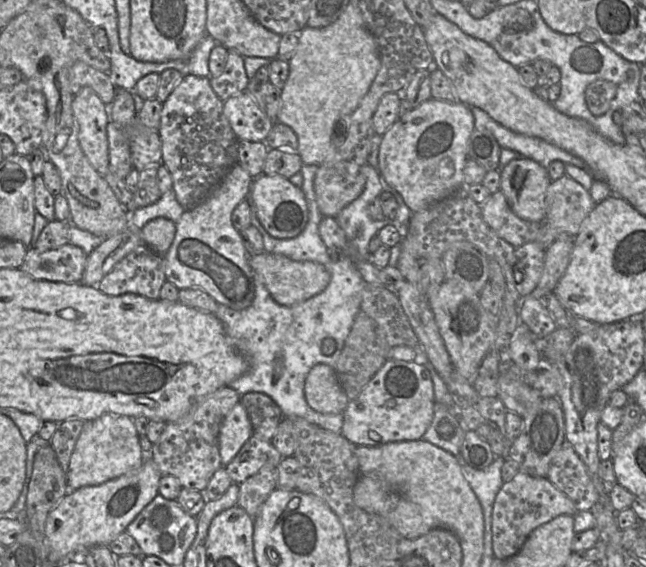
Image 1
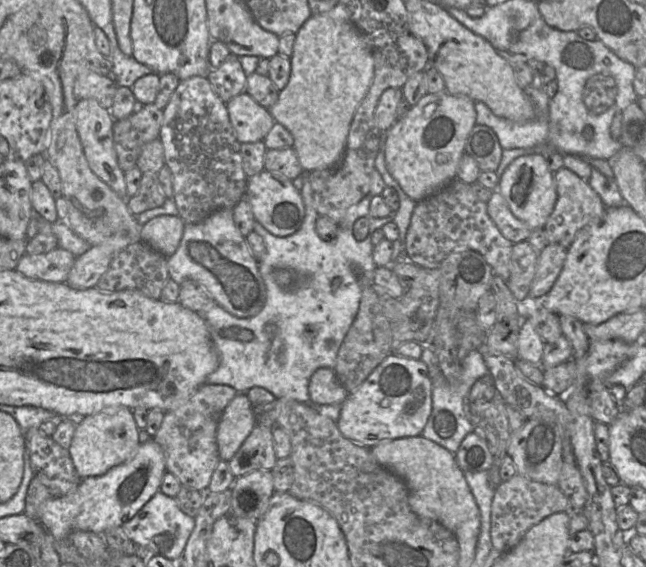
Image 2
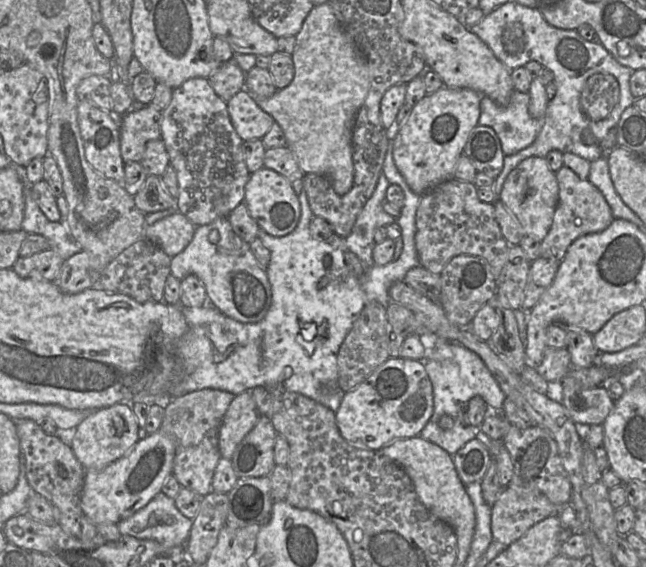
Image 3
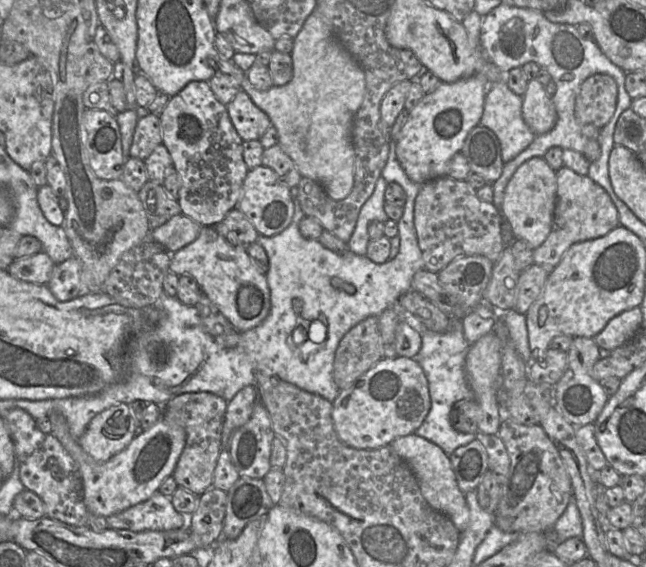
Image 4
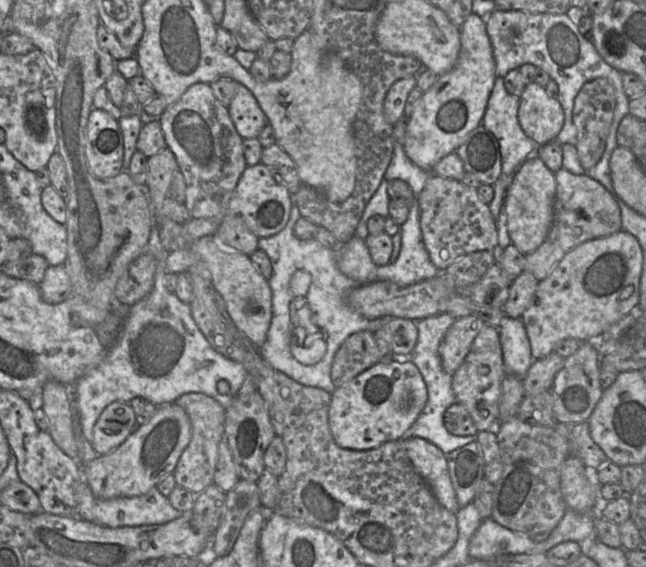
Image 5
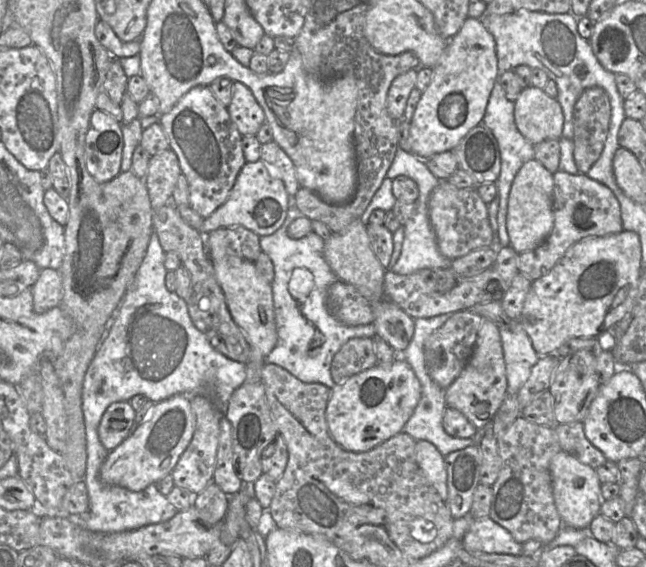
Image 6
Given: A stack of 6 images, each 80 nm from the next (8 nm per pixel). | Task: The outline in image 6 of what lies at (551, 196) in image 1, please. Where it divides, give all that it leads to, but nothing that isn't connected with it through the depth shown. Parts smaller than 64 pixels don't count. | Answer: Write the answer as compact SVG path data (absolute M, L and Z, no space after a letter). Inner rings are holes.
M558 170L553 176L553 228L535 249L518 254L518 271L530 281L548 273L565 252L583 238L607 236L623 230L620 203L609 187L583 173Z

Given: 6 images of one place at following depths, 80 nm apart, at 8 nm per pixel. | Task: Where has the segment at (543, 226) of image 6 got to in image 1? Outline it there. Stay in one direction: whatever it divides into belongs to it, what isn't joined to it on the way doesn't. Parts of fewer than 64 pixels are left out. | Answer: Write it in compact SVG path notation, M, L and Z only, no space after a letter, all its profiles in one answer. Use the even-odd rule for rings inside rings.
M520 157L502 169L500 190L519 218L545 222L546 193L551 181L546 168L532 159Z

